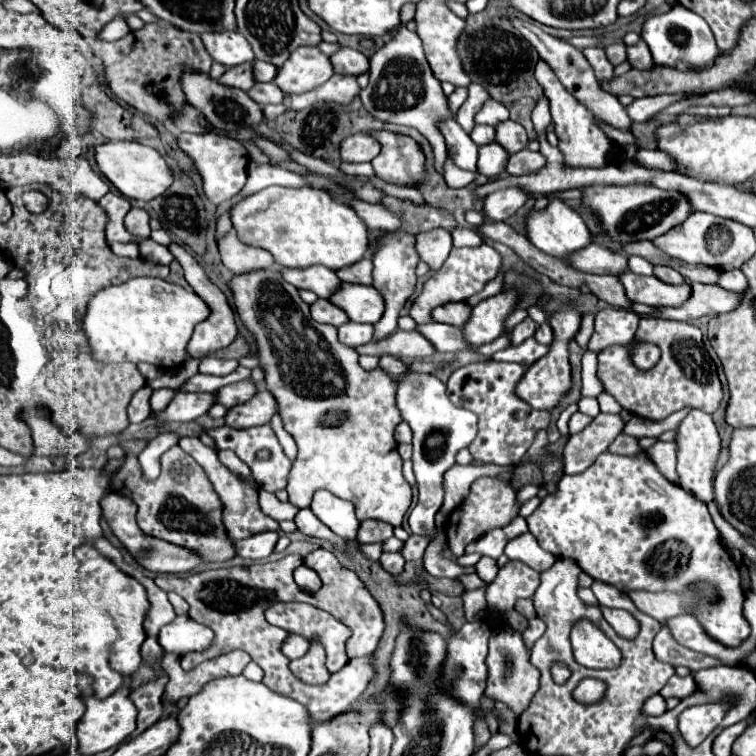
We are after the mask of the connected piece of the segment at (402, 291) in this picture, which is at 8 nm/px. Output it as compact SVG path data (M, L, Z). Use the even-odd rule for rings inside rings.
M405 231L383 233L377 239L377 243L379 243L379 247L375 249L375 255L373 255L373 265L375 265L375 269L373 269L373 287L385 299L385 315L379 323L375 323L375 341L397 331L399 311L403 309L405 301L415 291L415 267L421 261L419 253L415 251L415 235L413 233L405 233Z

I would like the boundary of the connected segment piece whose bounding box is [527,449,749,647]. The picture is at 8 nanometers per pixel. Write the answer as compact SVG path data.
M647 451L637 455L613 455L601 453L597 461L579 475L563 475L555 495L547 495L537 511L527 519L529 531L539 545L555 557L575 559L577 565L595 581L617 587L621 593L631 591L681 591L697 581L715 585L719 599L701 605L693 615L701 621L705 631L727 647L737 647L749 637L749 623L743 619L743 589L739 569L725 545L719 543L719 533L711 521L707 505L695 499L691 493L669 483L649 459Z

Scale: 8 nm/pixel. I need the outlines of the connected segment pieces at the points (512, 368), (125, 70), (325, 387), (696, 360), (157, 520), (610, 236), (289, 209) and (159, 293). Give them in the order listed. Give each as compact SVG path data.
M481 361L481 363L471 363L465 367L459 367L447 381L447 395L455 407L469 409L477 415L477 437L471 441L469 451L475 461L483 463L495 463L495 465L517 465L521 457L527 453L527 449L533 443L533 435L539 429L547 429L549 425L549 411L535 411L527 403L523 403L515 395L515 381L519 381L525 373L525 367L519 363L499 363L499 361Z
M147 23L143 29L131 31L115 43L95 41L95 55L105 65L105 77L111 93L159 123L167 123L171 115L175 115L175 107L185 103L183 91L179 87L179 75L183 67L209 73L213 63L197 33L183 31L169 23Z
M279 265L235 275L229 287L235 295L241 321L257 339L257 355L267 373L267 391L275 395L283 427L297 443L297 457L287 483L289 503L299 509L309 507L313 493L325 489L341 499L353 501L359 521L383 519L385 523L399 527L411 505L411 487L403 477L403 459L393 439L395 427L401 423L401 413L395 403L397 383L379 367L365 371L359 365L357 351L337 339L337 329L333 325L315 323L309 315L309 305L301 301L299 289L283 279Z
M641 319L639 329L635 331L635 343L655 343L661 349L655 367L647 371L635 367L628 349L623 346L613 345L599 353L597 377L603 383L603 391L613 395L623 409L649 421L663 421L675 413L675 407L697 407L707 413L717 411L723 399L723 387L717 367L703 347L699 327L679 321Z
M145 441L123 443L123 449L131 455L125 461L125 465L115 473L115 479L123 479L123 491L139 507L137 525L141 527L141 531L145 535L159 537L173 545L185 547L189 551L197 551L203 563L233 559L237 551L233 541L227 535L227 529L223 527L223 519L221 519L223 505L209 477L205 475L203 467L191 455L187 455L179 445L173 445L161 457L159 479L145 481L137 461L137 455L143 447L145 447Z
M645 183L587 187L583 193L583 205L589 205L595 213L599 213L603 229L605 229L605 235L593 237L593 241L613 251L621 251L623 243L651 241L657 235L663 235L667 229L683 223L693 213L691 203L683 193L657 189Z
M267 187L233 207L233 227L239 239L253 247L267 249L281 267L325 265L333 271L361 261L369 249L369 229L357 213L321 189Z
M135 277L95 293L87 305L83 329L97 361L145 361L169 371L185 363L193 329L209 315L211 309L197 293L157 277Z

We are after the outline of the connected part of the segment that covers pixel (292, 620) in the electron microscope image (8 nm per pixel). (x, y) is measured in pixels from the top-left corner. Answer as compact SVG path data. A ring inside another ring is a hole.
M275 603L271 605L267 611L265 611L265 619L271 623L271 625L277 625L281 629L289 631L291 633L297 633L297 635L303 635L307 641L311 641L313 637L323 645L325 649L325 655L327 655L327 669L331 673L339 671L345 663L347 663L347 655L345 655L345 641L349 639L349 633L347 627L343 627L343 623L339 623L333 615L313 607L313 605L307 605L307 603Z

